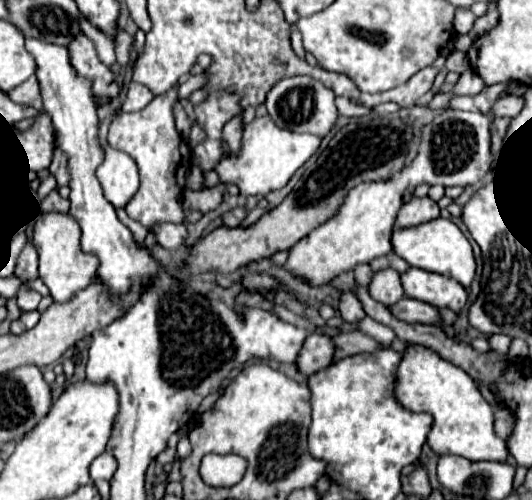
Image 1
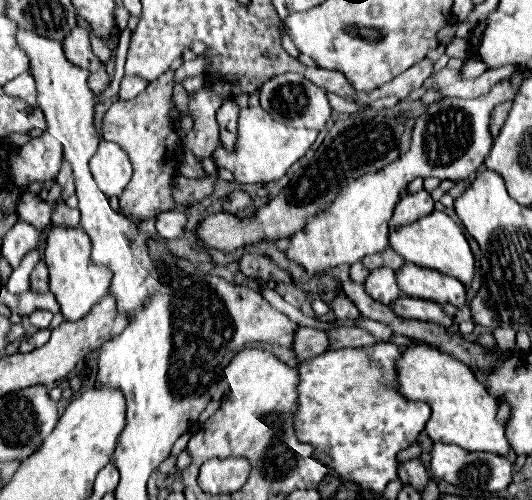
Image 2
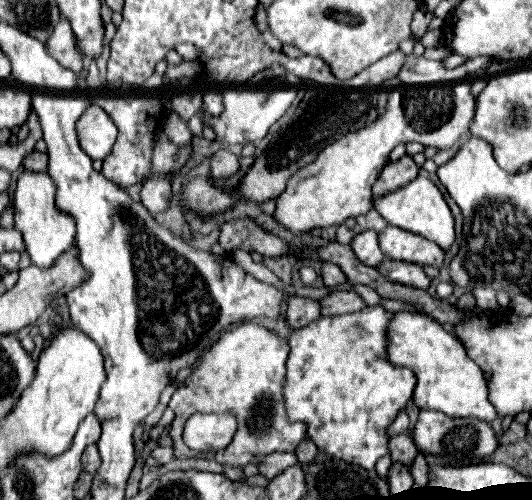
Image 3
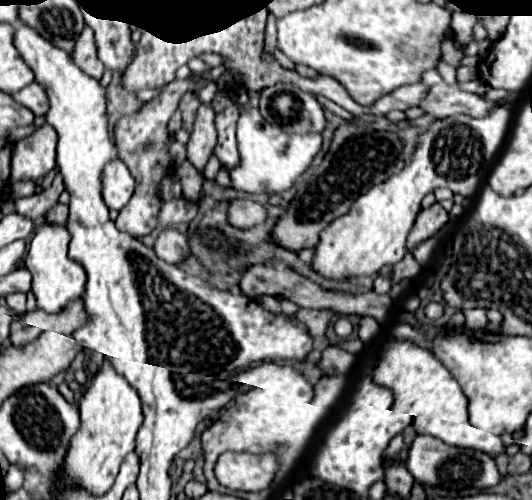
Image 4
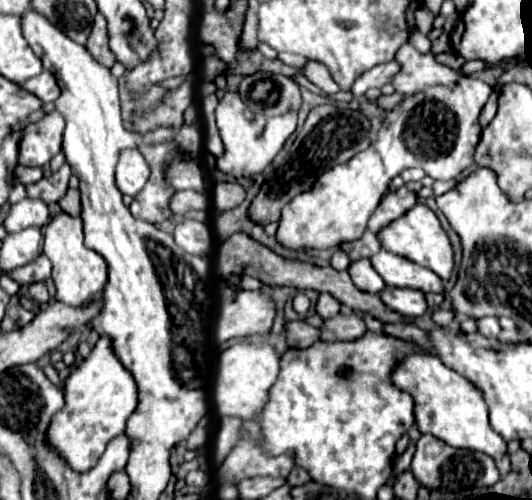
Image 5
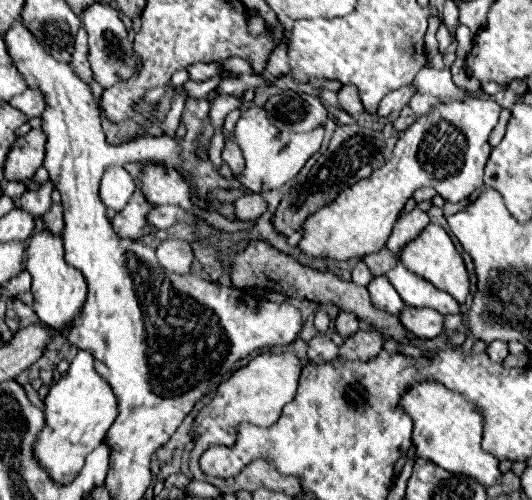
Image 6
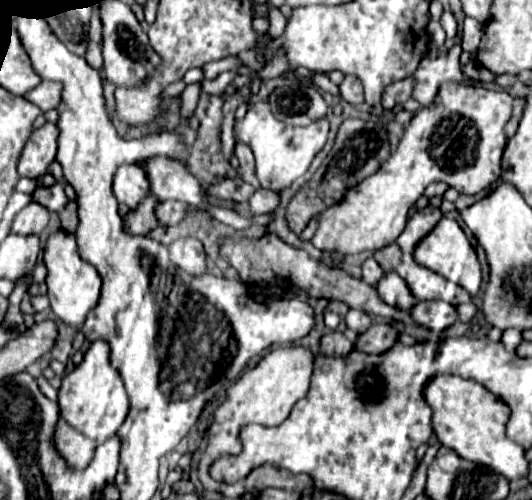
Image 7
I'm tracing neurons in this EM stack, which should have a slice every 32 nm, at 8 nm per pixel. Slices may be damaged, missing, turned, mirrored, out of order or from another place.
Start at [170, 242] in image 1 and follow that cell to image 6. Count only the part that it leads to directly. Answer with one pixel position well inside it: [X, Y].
[176, 255]

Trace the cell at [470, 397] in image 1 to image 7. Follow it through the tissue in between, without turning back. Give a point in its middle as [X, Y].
[466, 418]

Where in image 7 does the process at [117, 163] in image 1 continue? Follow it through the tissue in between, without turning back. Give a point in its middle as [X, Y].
[131, 186]

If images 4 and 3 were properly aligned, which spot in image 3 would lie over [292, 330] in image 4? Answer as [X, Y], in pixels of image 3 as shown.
[264, 282]

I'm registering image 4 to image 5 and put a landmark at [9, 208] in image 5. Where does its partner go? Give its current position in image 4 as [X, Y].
[0, 222]

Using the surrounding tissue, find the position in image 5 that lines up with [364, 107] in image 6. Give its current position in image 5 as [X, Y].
[338, 85]

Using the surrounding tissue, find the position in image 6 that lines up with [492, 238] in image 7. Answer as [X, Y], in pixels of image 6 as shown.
[480, 247]

